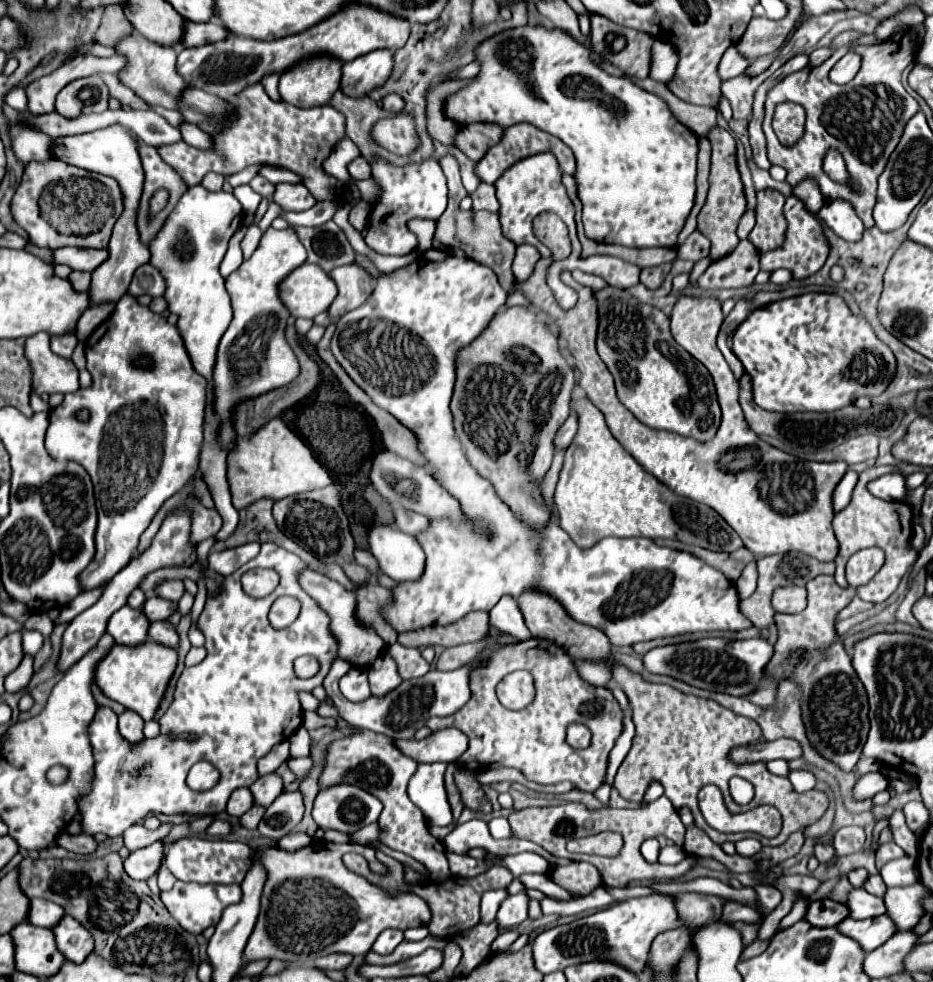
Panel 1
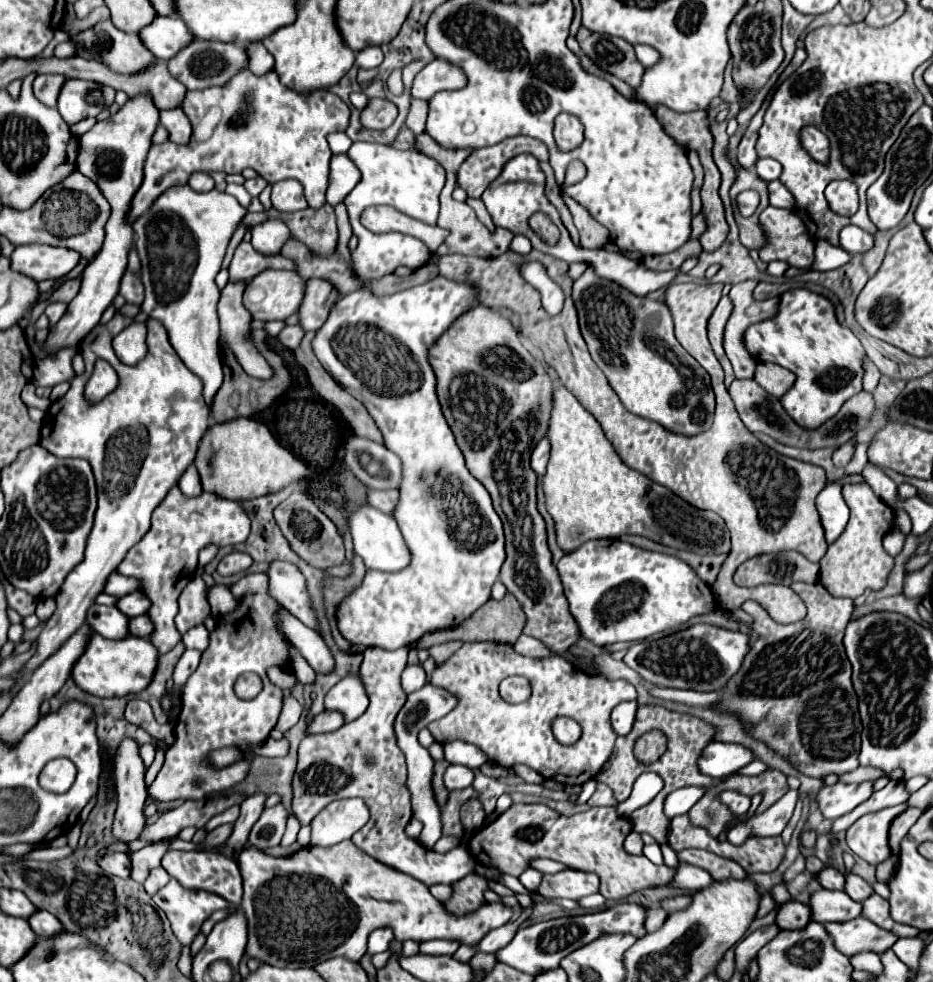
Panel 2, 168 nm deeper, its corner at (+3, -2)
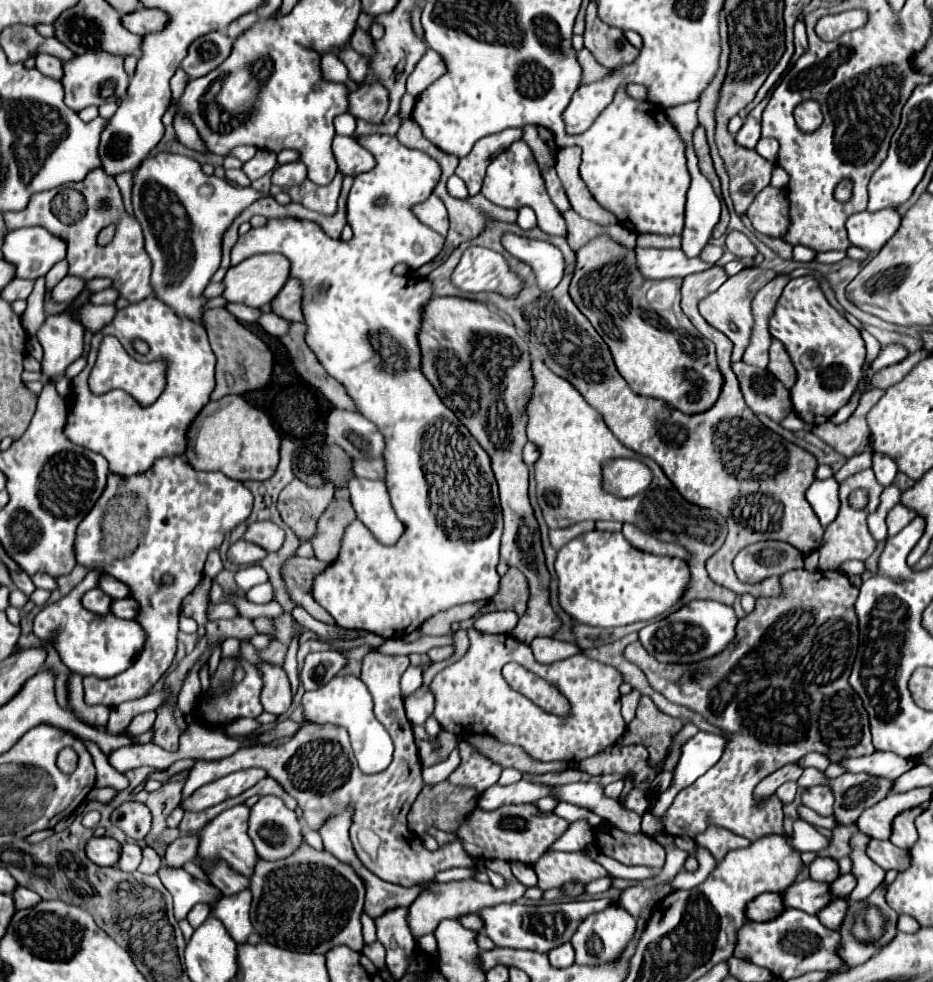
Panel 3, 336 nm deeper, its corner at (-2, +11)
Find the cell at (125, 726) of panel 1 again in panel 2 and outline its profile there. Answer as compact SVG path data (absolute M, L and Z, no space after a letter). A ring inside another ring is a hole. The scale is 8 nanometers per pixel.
M125 737L117 751L115 751L115 783L117 783L117 813L115 813L115 823L113 823L113 833L119 841L133 841L139 837L139 831L145 827L145 815L143 815L143 805L147 799L145 793L145 763L139 755L139 743L131 737Z

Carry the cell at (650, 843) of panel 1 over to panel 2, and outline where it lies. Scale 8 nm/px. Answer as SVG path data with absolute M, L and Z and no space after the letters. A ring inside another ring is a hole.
M635 831L629 833L629 837L625 839L625 851L631 855L643 855L643 847L645 847L645 843L643 843L641 835Z

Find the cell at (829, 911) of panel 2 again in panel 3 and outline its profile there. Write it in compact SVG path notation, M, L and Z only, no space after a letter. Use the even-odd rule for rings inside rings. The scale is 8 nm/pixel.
M812 880L794 882L786 890L782 890L782 898L786 908L798 908L808 914L816 914L832 900L828 892L828 884L812 882Z

